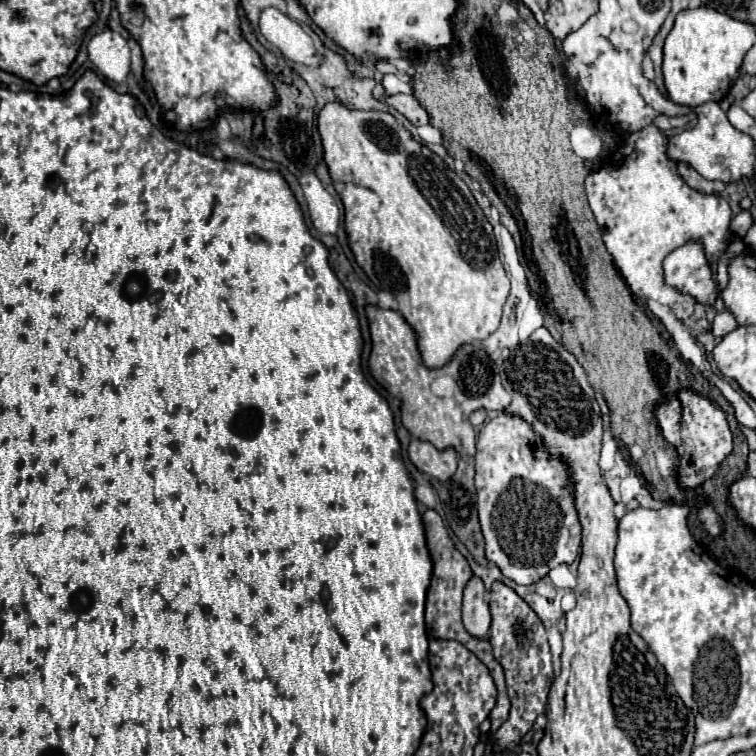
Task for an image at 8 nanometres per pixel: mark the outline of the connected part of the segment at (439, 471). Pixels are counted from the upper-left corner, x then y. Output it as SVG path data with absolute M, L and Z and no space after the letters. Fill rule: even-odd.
M412 437L412 441L410 441L408 457L420 471L424 471L440 481L450 479L456 471L456 463L458 463L458 453L454 451L454 447L436 449L430 441L422 441L416 437Z

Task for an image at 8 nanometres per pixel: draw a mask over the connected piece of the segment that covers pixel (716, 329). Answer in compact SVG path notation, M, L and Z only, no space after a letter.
M722 311L716 315L714 323L712 323L712 335L714 337L722 337L722 335L728 335L732 331L732 327L736 327L736 319L730 311Z

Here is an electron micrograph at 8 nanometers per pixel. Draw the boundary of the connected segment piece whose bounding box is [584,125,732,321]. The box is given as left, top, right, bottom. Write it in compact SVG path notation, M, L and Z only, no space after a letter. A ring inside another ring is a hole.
M648 125L636 133L630 133L624 139L624 143L616 149L612 159L608 163L604 163L598 171L594 171L586 177L584 187L586 187L588 201L590 201L590 209L594 211L598 227L602 231L604 245L608 249L608 253L614 257L614 263L620 269L620 273L624 275L632 293L636 297L640 297L642 301L652 297L654 301L668 305L680 321L686 321L692 315L696 301L690 295L682 295L680 291L676 291L674 287L664 283L662 261L670 251L682 247L688 241L700 243L704 253L712 255L710 263L720 261L720 257L724 255L724 251L730 245L732 211L724 197L702 195L702 193L694 191L692 187L688 187L686 181L678 175L676 163L672 159L668 159L666 145L668 145L668 137L662 131L658 131L658 127L654 127L654 125Z

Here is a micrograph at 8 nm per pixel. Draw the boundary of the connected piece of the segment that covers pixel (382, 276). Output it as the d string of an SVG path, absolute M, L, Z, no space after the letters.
M328 103L320 111L318 131L334 189L344 203L350 249L370 281L378 289L390 291L398 301L398 311L416 333L422 363L430 369L444 367L458 347L492 335L500 325L510 281L498 259L492 225L468 185L434 151L400 127L390 113L350 111L340 103Z

